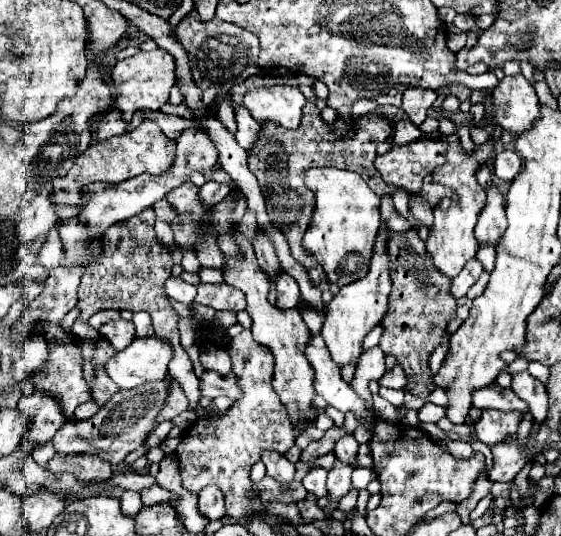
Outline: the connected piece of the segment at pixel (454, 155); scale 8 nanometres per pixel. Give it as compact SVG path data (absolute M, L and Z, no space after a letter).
M488 139L484 145L476 145L472 153L466 153L462 145L448 145L446 163L432 171L432 183L444 185L456 193L456 199L442 197L434 207L434 225L426 239L426 251L430 251L434 265L448 277L456 277L468 259L478 251L478 241L474 237L474 227L482 203L486 203L486 191L476 179L476 171L494 155L494 139Z

